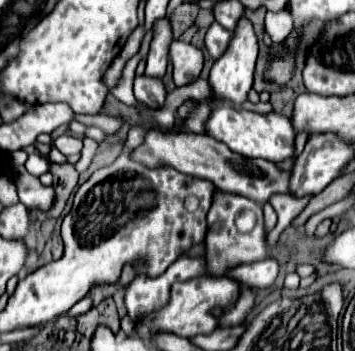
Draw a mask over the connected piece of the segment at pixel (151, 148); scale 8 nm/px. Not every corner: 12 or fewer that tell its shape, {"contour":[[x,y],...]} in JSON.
{"contour":[[148,132],[134,160],[266,204],[290,172],[206,134]]}

